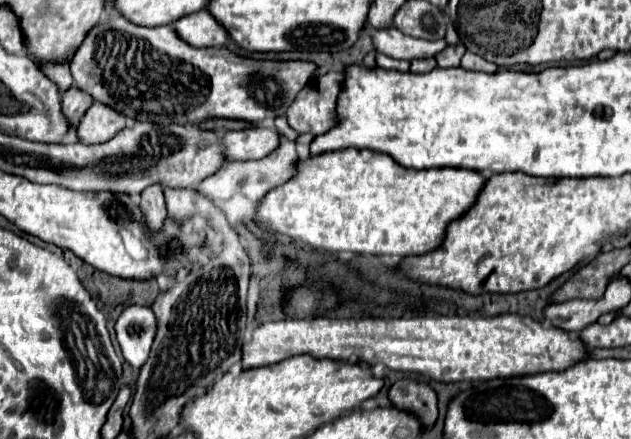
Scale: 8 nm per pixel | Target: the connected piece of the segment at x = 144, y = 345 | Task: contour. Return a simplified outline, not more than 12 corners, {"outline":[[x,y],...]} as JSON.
{"outline":[[128,306],[116,320],[126,362],[140,368],[156,334],[148,306]]}

